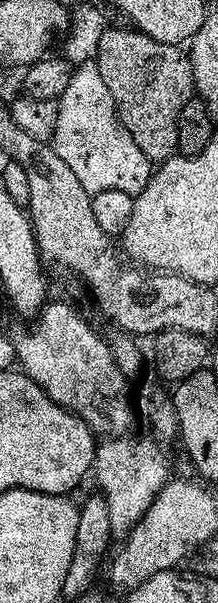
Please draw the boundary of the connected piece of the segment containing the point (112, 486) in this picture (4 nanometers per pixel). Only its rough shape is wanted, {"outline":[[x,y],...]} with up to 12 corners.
{"outline":[[110,436],[92,478],[125,539],[171,477],[156,439]]}

